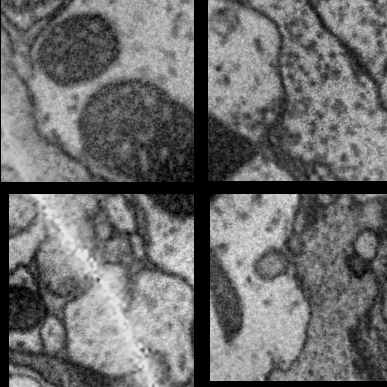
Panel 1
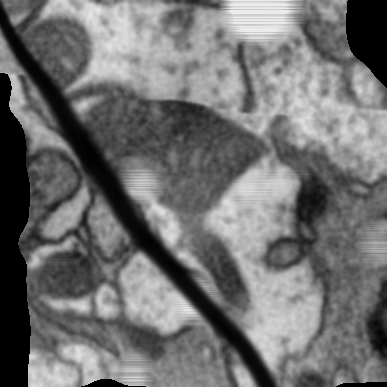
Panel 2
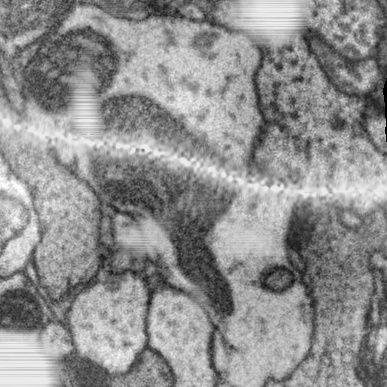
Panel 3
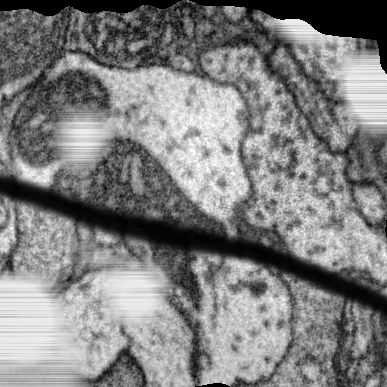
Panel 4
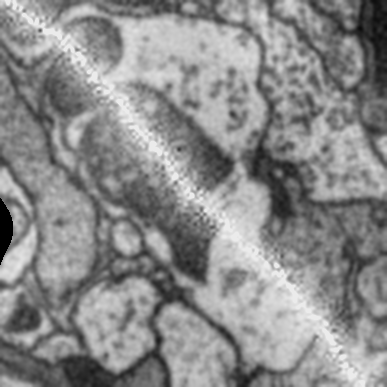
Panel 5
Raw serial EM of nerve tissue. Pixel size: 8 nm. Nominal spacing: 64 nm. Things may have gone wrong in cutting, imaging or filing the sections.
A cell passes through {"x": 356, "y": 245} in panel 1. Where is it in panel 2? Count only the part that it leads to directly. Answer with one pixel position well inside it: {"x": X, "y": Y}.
{"x": 383, "y": 226}

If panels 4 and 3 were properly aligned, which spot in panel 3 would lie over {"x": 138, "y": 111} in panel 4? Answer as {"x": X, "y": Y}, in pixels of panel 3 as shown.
{"x": 150, "y": 64}

